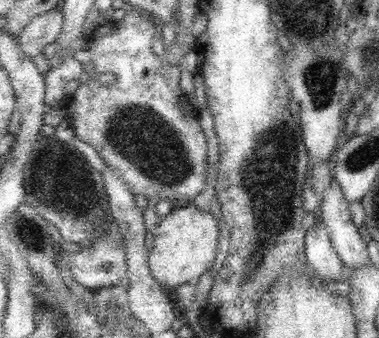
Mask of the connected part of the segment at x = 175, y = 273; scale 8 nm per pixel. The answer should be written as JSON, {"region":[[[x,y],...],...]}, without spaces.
{"region":[[[177,205],[171,212],[160,218],[154,229],[152,246],[148,248],[148,269],[161,285],[171,289],[186,284],[192,279],[212,269],[218,242],[218,222],[209,211],[200,210],[192,205]]]}

